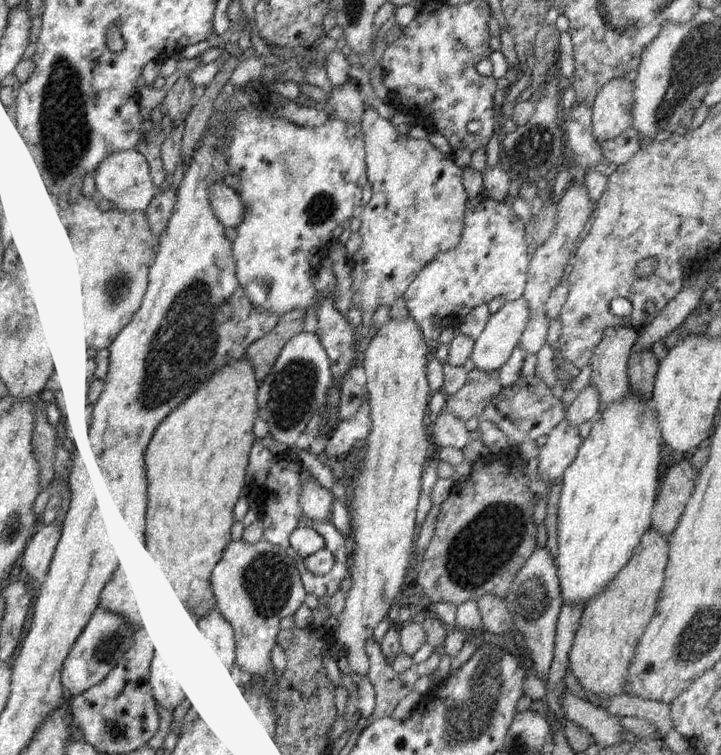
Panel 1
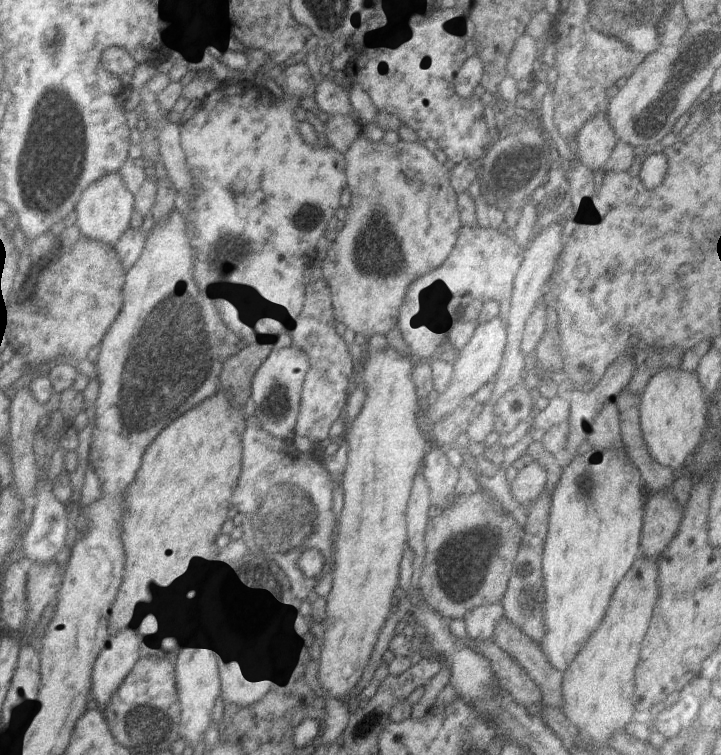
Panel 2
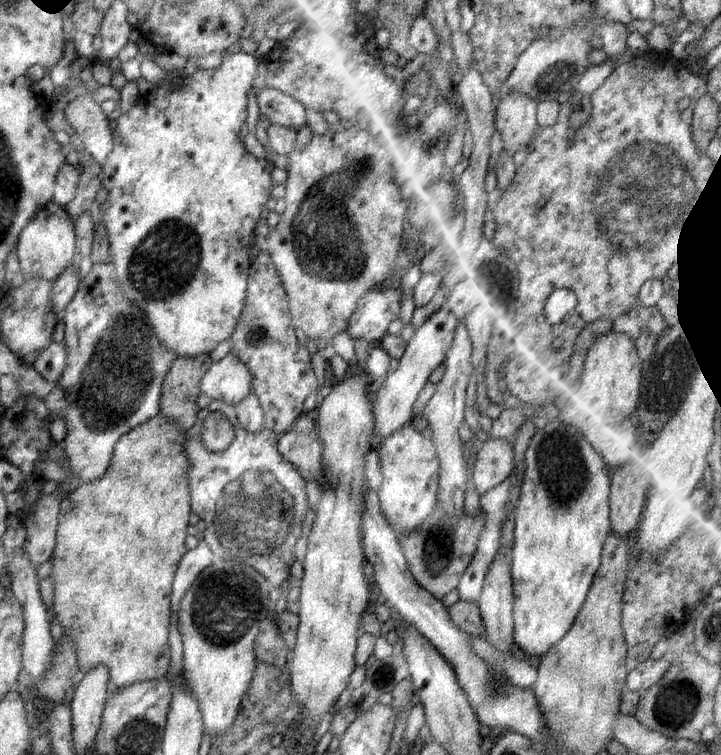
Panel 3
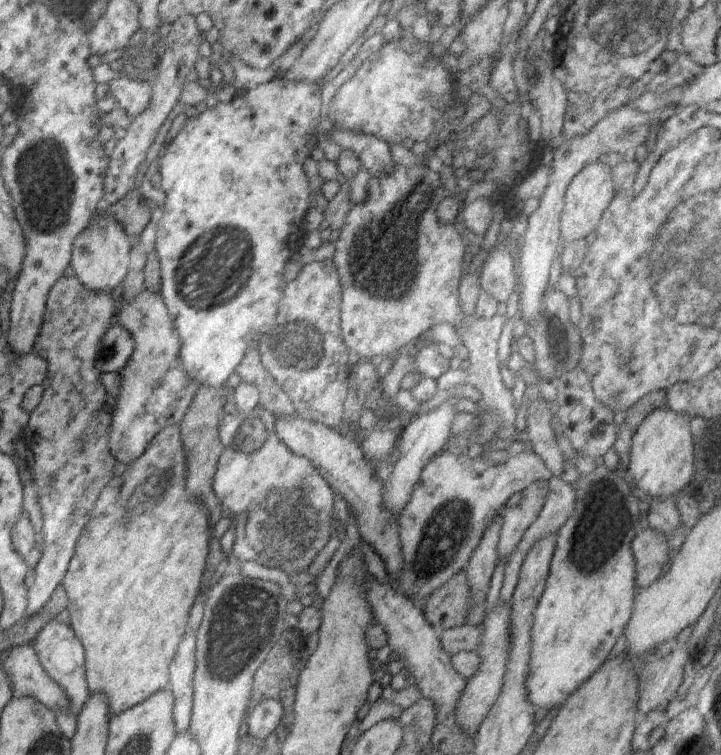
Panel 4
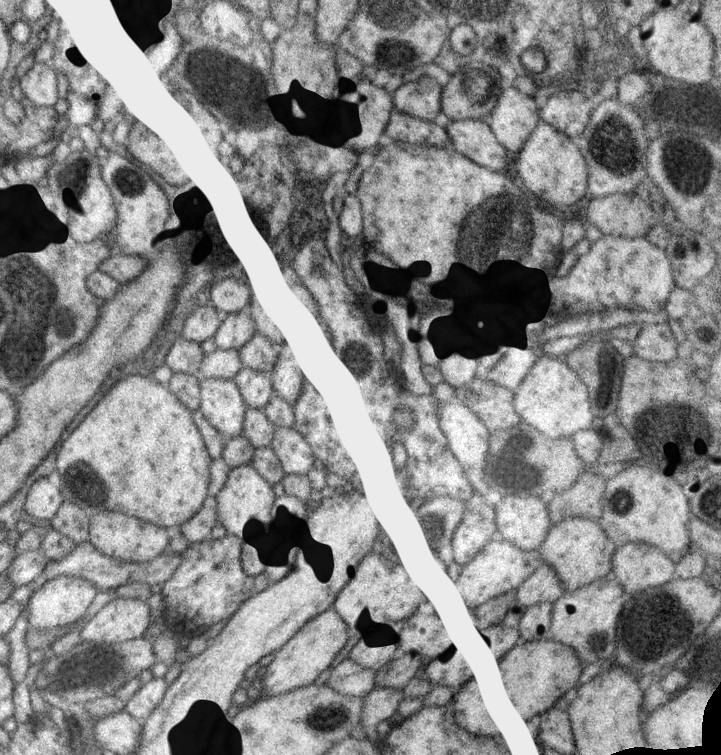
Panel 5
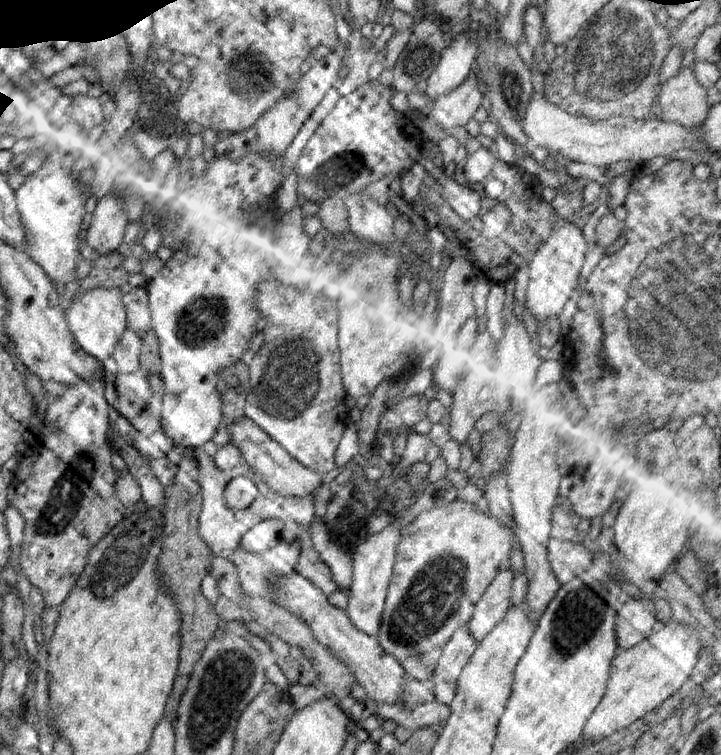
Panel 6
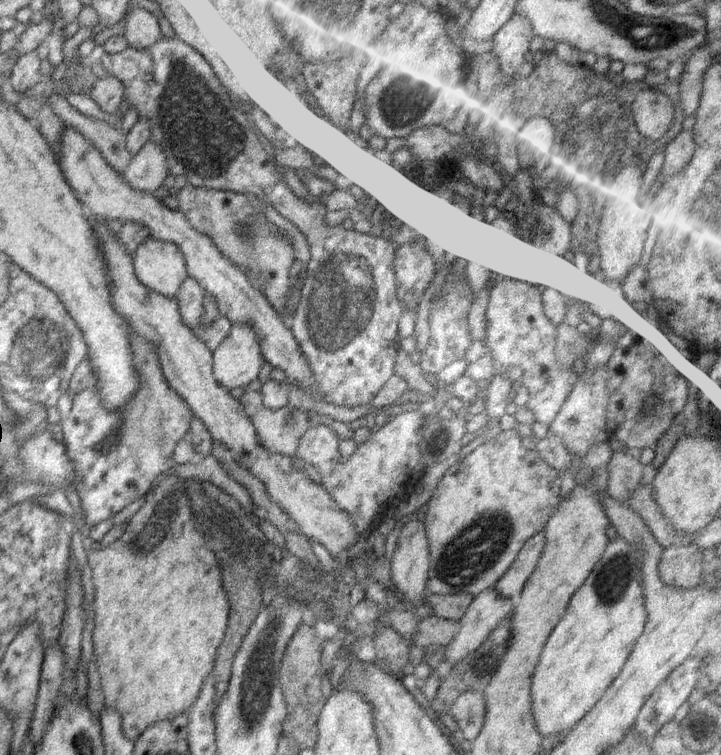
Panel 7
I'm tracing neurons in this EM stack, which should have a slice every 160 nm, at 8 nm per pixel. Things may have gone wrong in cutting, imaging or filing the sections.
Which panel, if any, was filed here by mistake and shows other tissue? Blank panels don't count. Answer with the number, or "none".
5

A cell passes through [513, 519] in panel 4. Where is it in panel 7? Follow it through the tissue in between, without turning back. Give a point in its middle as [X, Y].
[512, 584]

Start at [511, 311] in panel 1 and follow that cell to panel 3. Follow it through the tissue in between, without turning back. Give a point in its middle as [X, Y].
[393, 407]

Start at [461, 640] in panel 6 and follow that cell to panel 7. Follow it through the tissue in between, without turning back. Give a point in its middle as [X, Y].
[489, 608]

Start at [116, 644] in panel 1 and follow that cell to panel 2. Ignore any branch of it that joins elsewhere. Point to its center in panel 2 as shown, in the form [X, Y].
[122, 651]

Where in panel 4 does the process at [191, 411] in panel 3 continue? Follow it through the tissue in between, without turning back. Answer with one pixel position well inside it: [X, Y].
[200, 432]

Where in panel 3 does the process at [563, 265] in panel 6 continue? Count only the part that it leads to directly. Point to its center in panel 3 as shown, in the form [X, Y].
[516, 115]

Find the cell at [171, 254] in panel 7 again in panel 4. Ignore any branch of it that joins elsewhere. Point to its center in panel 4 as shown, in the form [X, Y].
[101, 258]

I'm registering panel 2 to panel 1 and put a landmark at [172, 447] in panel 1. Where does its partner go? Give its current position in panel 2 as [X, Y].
[165, 450]

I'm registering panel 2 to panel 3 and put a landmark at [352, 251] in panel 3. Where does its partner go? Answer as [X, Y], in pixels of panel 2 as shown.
[406, 269]

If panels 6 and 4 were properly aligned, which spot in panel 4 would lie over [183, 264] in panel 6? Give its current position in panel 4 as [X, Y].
[187, 219]

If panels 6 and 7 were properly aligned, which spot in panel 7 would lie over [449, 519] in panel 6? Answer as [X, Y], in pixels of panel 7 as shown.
[499, 452]

